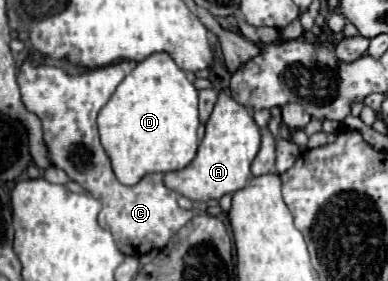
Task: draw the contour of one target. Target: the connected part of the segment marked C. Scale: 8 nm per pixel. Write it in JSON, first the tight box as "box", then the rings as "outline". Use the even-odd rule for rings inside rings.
{"box":[17,56,193,258],"outline":[[[27,56],[17,72],[17,84],[25,108],[41,118],[43,142],[51,166],[65,170],[69,180],[81,184],[103,204],[99,226],[113,234],[117,248],[125,256],[139,258],[153,248],[163,248],[193,218],[193,212],[177,204],[177,192],[165,186],[161,174],[149,174],[149,178],[143,178],[137,186],[123,186],[117,182],[109,156],[99,142],[97,114],[133,68],[133,60],[121,60],[81,74],[69,74],[57,66],[33,64],[33,58]]]}

